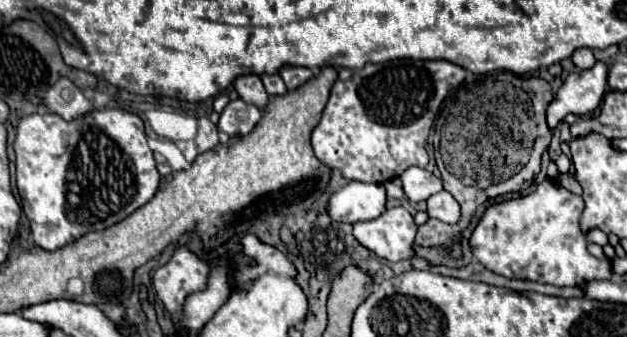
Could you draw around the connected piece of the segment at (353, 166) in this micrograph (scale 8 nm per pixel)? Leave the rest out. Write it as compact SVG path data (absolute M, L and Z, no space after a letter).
M399 59L385 65L367 63L363 69L355 71L349 81L337 81L331 89L323 117L311 135L315 155L325 165L339 169L343 177L365 183L385 183L391 177L399 177L407 167L425 167L429 163L425 143L439 113L439 105L451 89L461 85L465 75L467 71L463 67L449 61Z

